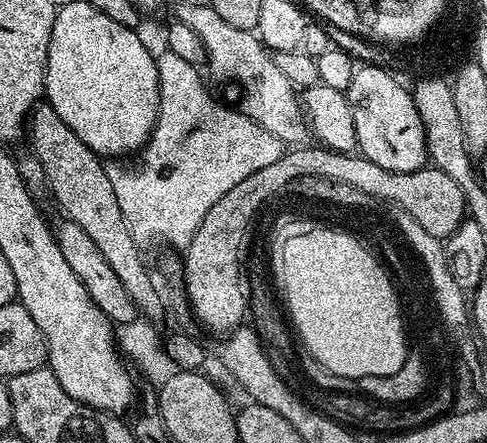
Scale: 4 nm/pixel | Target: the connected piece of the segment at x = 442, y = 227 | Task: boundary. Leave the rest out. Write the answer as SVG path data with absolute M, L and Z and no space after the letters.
M368 160L365 164L353 164L353 168L349 168L349 184L378 201L390 200L398 204L409 220L419 222L419 226L423 226L423 230L436 240L444 241L467 216L464 190L446 172L432 166L414 172L388 172Z

